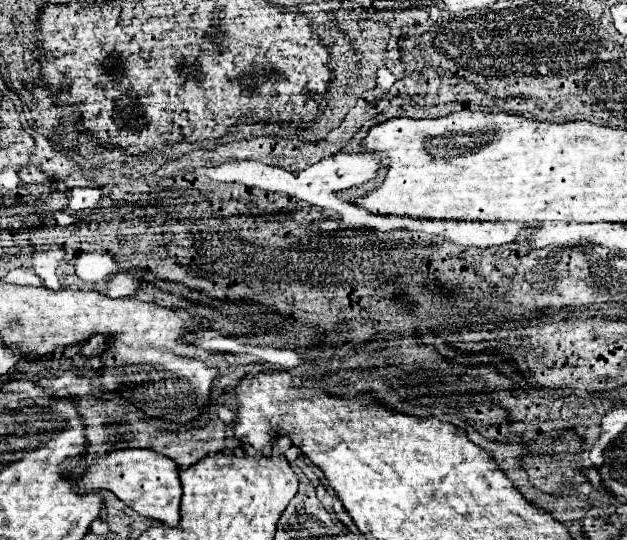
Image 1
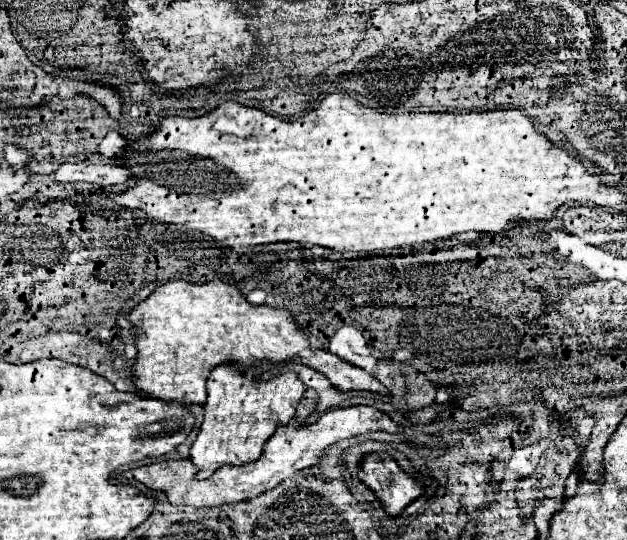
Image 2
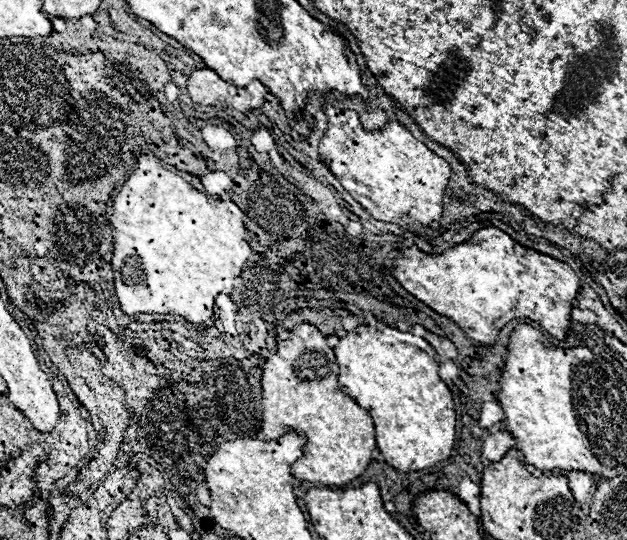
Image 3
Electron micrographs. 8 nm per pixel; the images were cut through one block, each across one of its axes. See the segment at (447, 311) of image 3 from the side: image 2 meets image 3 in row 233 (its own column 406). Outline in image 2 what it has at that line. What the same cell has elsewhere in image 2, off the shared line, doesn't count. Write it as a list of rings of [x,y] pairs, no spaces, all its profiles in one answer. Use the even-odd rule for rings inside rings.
[[[370,454],[362,460],[360,480],[370,486],[380,498],[382,506],[390,516],[398,516],[406,504],[422,494],[422,486],[406,476],[400,466],[386,454],[386,464],[382,456]]]

